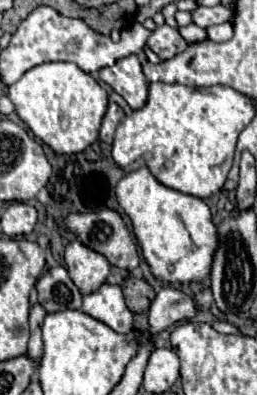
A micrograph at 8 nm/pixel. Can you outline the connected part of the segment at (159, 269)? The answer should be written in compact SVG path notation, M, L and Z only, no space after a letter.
M147 166L123 176L115 196L131 218L143 256L157 278L165 282L191 282L209 276L217 248L217 230L211 222L211 212L201 198L163 186Z

